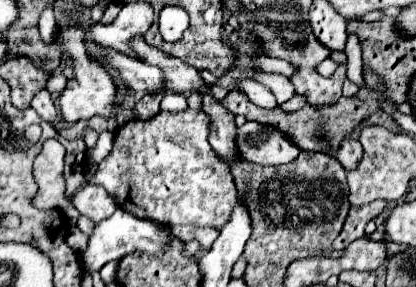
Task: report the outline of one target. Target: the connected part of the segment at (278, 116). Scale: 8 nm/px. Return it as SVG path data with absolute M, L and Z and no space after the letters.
M364 86L358 92L358 98L342 98L338 104L334 106L324 106L324 108L312 108L312 106L304 106L302 110L294 112L294 114L286 114L280 108L274 110L266 110L260 108L256 104L252 104L248 100L248 96L244 92L230 92L222 104L236 116L244 116L246 120L254 120L260 124L268 124L274 128L280 128L280 132L284 132L284 136L288 136L288 140L292 140L300 150L312 150L312 152L332 152L338 150L340 142L350 136L350 132L370 114L374 114L376 110L380 110L380 102L376 98L376 94Z

